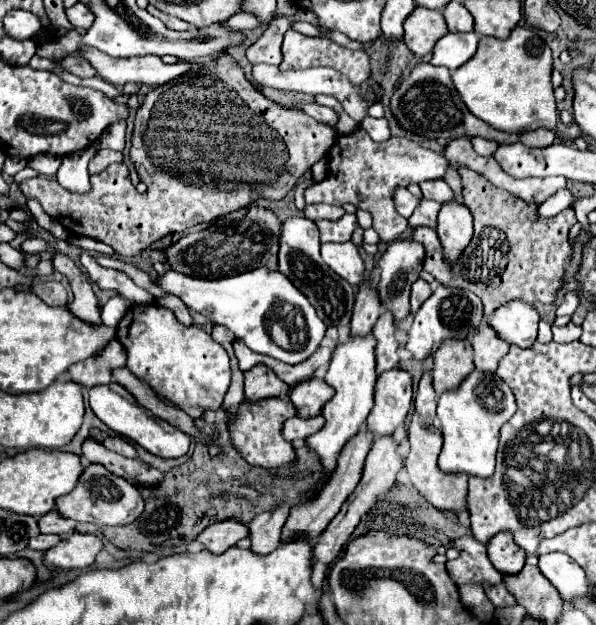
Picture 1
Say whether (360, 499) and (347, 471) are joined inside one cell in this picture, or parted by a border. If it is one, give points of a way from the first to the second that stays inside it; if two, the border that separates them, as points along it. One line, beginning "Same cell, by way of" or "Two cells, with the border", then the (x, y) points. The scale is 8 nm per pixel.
Two cells, with the border (314, 541), (325, 531), (331, 520), (337, 516), (345, 500), (353, 493), (357, 484), (361, 481), (364, 463), (369, 450), (372, 448), (373, 439)

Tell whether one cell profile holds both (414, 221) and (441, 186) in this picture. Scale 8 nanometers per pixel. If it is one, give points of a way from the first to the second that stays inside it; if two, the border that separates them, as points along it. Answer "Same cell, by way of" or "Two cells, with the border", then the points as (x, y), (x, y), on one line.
Two cells, with the border (422, 197), (426, 198), (427, 200), (435, 200), (435, 202), (441, 203), (442, 205)

